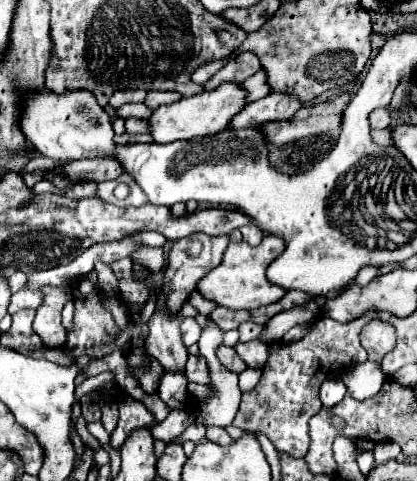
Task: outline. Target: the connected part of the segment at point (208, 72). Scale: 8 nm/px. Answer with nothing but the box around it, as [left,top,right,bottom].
[191,60,227,84]

